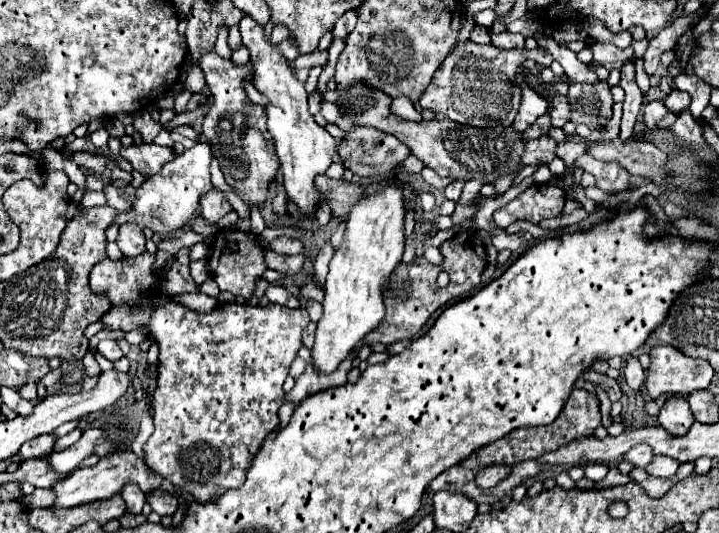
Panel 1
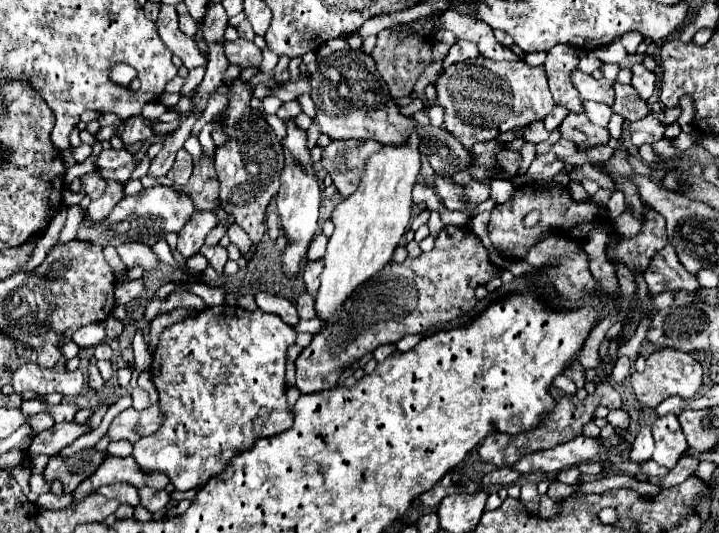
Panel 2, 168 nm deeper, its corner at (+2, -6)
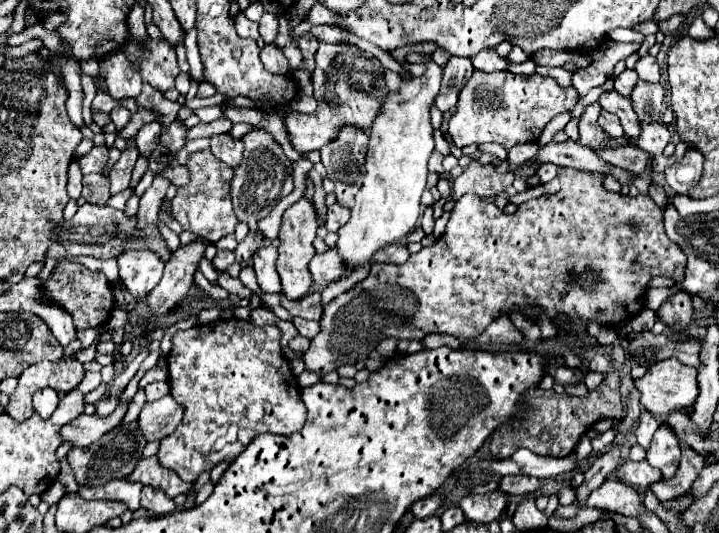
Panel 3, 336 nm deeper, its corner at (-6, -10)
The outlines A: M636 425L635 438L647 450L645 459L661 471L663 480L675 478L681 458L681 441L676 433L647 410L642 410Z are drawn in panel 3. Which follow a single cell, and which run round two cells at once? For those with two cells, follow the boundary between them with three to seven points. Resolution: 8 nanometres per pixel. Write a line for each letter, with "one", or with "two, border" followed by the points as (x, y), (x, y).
A: two, border (662, 423), (652, 436), (647, 449)

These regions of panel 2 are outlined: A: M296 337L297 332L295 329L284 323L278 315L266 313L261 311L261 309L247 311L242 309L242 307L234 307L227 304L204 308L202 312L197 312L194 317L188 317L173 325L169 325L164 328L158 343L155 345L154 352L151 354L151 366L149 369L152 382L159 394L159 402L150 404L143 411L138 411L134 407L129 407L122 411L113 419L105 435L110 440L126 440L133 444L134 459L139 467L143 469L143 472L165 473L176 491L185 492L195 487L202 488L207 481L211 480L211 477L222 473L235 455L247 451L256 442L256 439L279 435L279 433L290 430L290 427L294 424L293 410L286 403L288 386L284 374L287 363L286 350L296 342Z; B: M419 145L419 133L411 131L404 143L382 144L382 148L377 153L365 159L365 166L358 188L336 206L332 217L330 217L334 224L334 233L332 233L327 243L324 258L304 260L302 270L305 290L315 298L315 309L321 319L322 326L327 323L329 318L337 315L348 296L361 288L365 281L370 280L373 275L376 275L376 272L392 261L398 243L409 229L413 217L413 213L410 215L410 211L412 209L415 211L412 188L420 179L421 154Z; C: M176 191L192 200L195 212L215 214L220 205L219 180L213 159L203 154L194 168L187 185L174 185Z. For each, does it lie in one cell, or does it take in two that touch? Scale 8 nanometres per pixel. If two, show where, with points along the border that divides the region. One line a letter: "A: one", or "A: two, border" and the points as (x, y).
A: two, border (159, 402), (158, 406), (163, 419), (159, 429), (152, 434), (138, 439), (133, 444)
B: two, border (324, 258), (324, 266), (319, 275), (319, 286), (314, 297)
C: one

